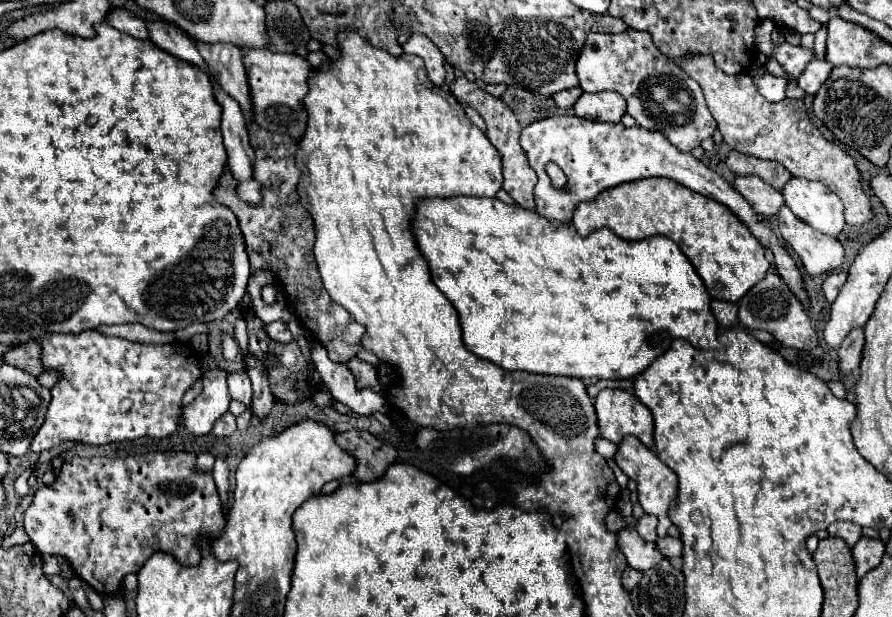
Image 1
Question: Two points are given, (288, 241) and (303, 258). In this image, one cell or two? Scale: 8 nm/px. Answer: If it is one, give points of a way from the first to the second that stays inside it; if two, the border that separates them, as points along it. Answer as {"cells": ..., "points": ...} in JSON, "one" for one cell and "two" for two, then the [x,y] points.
{"cells":"one","points":[[296,251]]}

